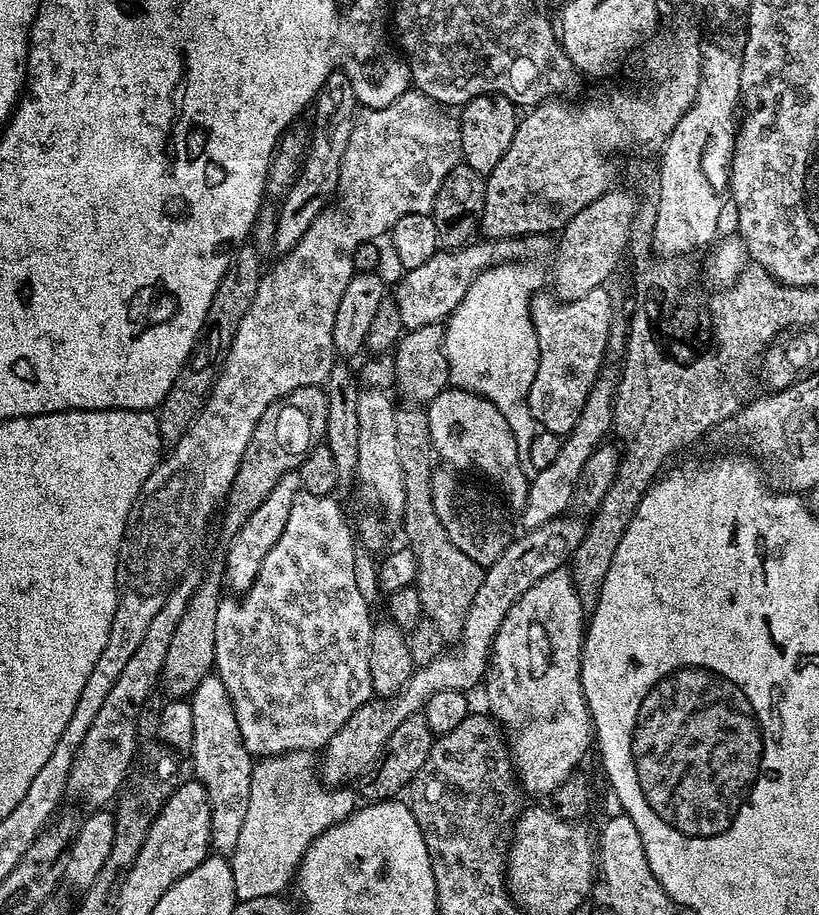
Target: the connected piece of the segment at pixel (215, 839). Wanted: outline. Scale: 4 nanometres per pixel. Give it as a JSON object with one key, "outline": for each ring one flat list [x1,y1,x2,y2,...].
{"outline":[[209,674,198,682,192,691,190,703,193,708,194,732,190,749,195,779,204,785,210,802,210,830,212,848,220,854,230,854,238,846,242,821,250,807,250,778,254,757,246,750,242,734,238,730,238,718,222,678]]}

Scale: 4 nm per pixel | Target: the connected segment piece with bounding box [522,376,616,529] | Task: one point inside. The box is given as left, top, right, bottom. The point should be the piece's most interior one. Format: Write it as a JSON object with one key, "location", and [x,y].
{"location":[550,491]}

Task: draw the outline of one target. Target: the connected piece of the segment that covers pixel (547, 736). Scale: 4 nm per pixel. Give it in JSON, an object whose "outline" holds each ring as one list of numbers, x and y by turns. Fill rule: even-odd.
{"outline":[[561,570,546,574,546,578,534,582,534,586,530,586,530,590,526,590,514,606,510,606,510,614,506,614,494,638,492,658,488,662,488,675,482,689,488,695,487,711,506,733,512,763,525,793,551,797,568,780,569,774,577,771,580,759,588,752,588,743,593,743,594,729,580,685,580,649,585,631,586,610,580,605,571,575],[564,744,572,744,572,752]]}

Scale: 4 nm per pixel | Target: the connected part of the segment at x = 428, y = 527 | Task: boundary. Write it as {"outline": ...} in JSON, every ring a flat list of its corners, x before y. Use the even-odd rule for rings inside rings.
{"outline":[[420,406,397,407,394,418,394,442,398,442,398,463,402,466,402,490,406,490,404,507,404,536,407,547,416,559,416,583,421,598,423,615,438,628,445,642,460,639,470,602,478,594,476,584,482,586,483,568,472,568,468,557,450,542,446,530,435,514,431,497,431,476,434,469,434,449,430,438,430,422,427,411]]}

